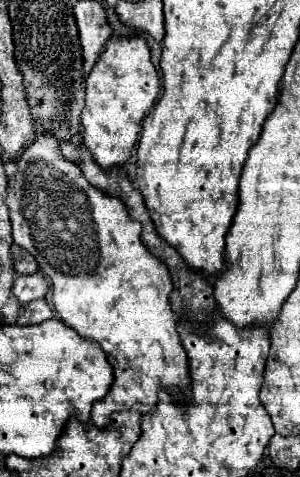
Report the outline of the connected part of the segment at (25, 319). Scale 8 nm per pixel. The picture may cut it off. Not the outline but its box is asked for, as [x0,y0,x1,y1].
[17,298,53,326]

